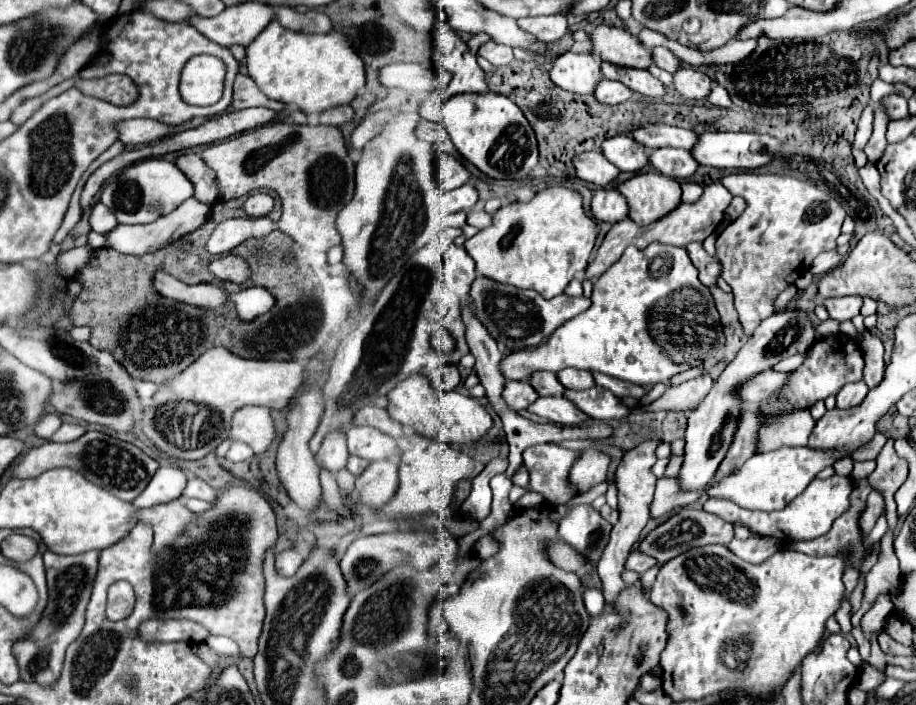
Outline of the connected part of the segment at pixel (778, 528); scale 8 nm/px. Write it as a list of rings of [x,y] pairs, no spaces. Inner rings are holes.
[[[832,476],[828,480],[816,478],[800,496],[796,496],[784,510],[778,510],[778,512],[742,510],[738,504],[730,500],[720,500],[720,498],[714,498],[714,500],[708,498],[708,502],[704,504],[704,510],[718,514],[720,518],[732,524],[744,522],[757,535],[764,534],[778,540],[812,540],[826,534],[832,522],[848,508],[848,496],[852,492],[852,486],[854,486],[852,478],[846,478],[846,476]],[[794,516],[802,516],[802,518],[794,518]]]

